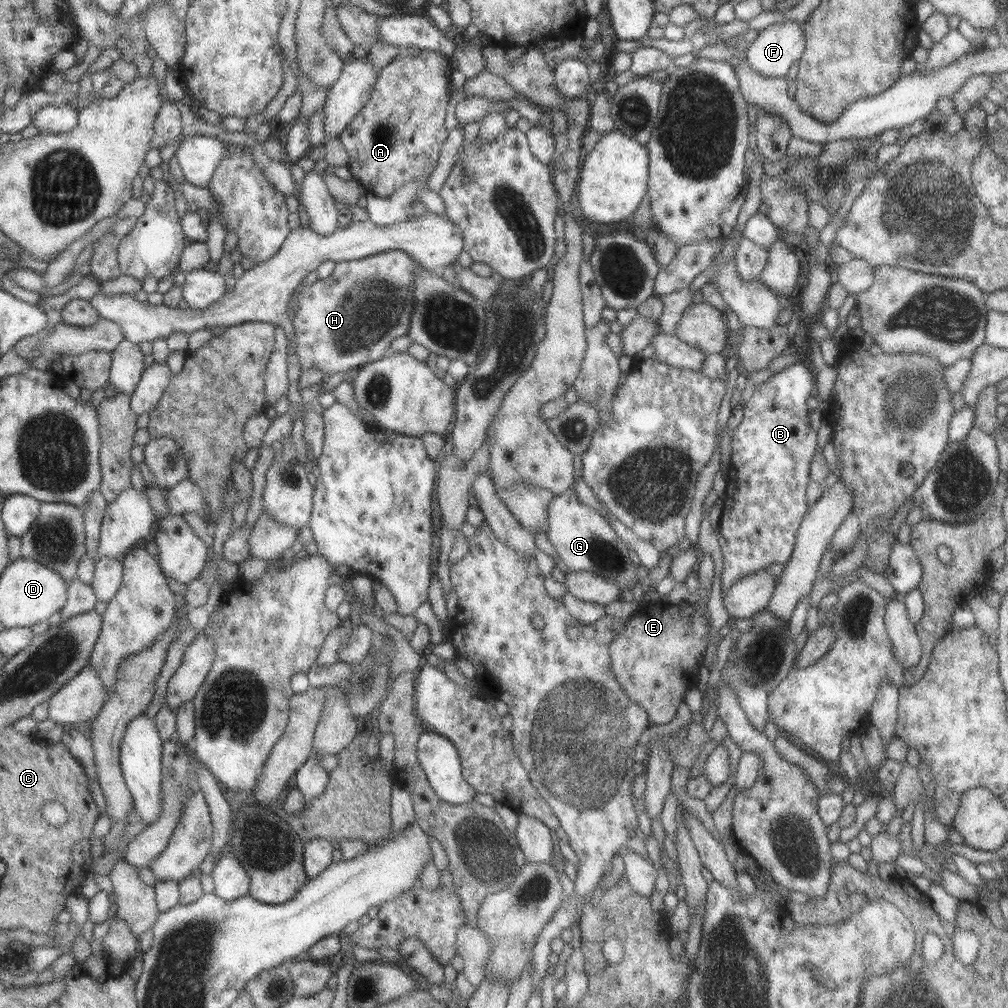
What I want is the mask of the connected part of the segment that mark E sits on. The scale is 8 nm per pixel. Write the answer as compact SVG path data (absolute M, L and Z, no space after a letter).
M665 601L661 604L652 602L640 605L609 644L610 670L625 695L647 712L651 725L668 724L674 718L678 706L685 702L686 693L691 688L697 688L701 656L709 646L709 634L707 618L702 616L697 605L684 601L678 605Z

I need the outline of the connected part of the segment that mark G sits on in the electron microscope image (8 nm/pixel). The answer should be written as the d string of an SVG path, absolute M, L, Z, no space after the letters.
M568 488L563 494L554 496L548 505L548 529L546 535L555 548L567 571L595 572L622 589L630 589L639 584L638 566L630 561L630 551L610 528L610 524L594 510L578 500L575 488Z

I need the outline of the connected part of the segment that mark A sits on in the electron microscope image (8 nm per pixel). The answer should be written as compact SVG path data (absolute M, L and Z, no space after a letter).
M440 51L422 52L419 56L403 53L392 65L380 70L381 79L373 98L339 138L350 153L351 171L368 192L390 197L413 180L429 180L437 170L451 134L446 128L446 116L450 108L450 80L454 71L451 56Z

